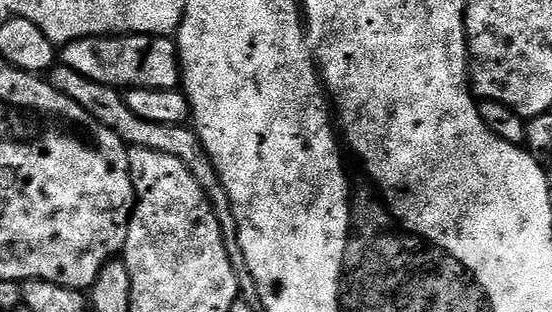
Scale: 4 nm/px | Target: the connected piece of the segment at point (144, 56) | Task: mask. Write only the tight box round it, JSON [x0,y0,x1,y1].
[58,33,181,91]

